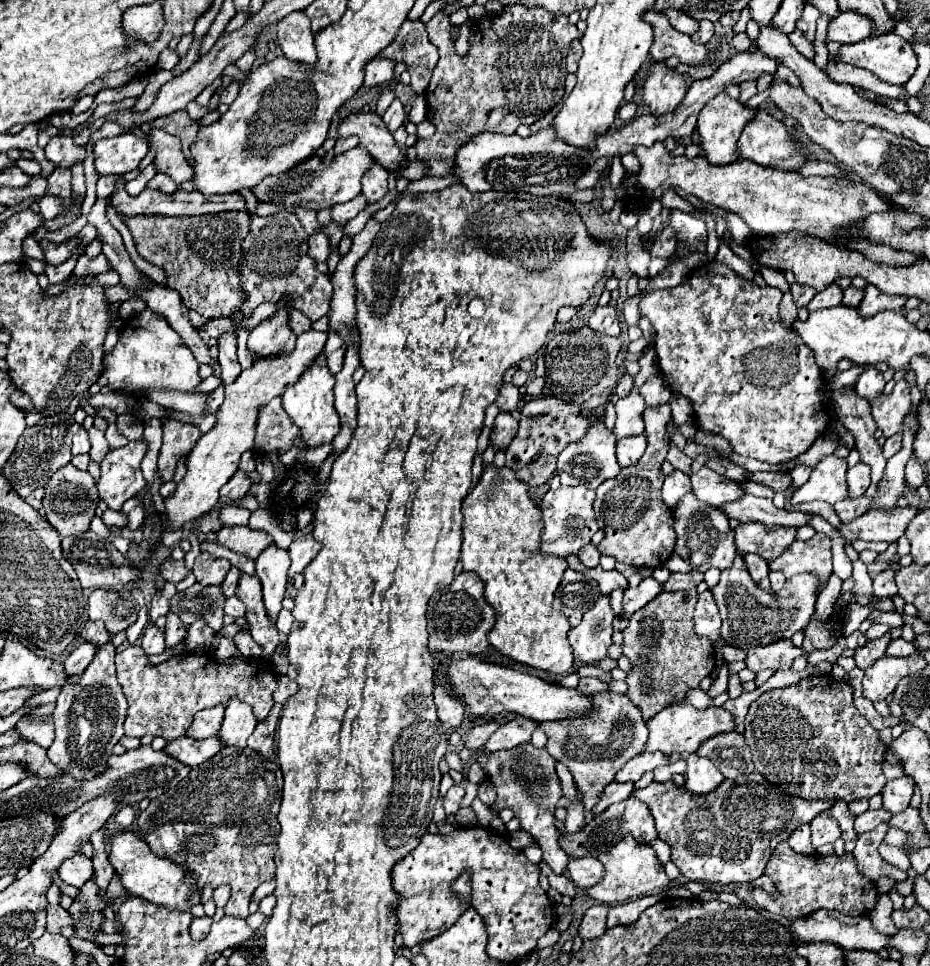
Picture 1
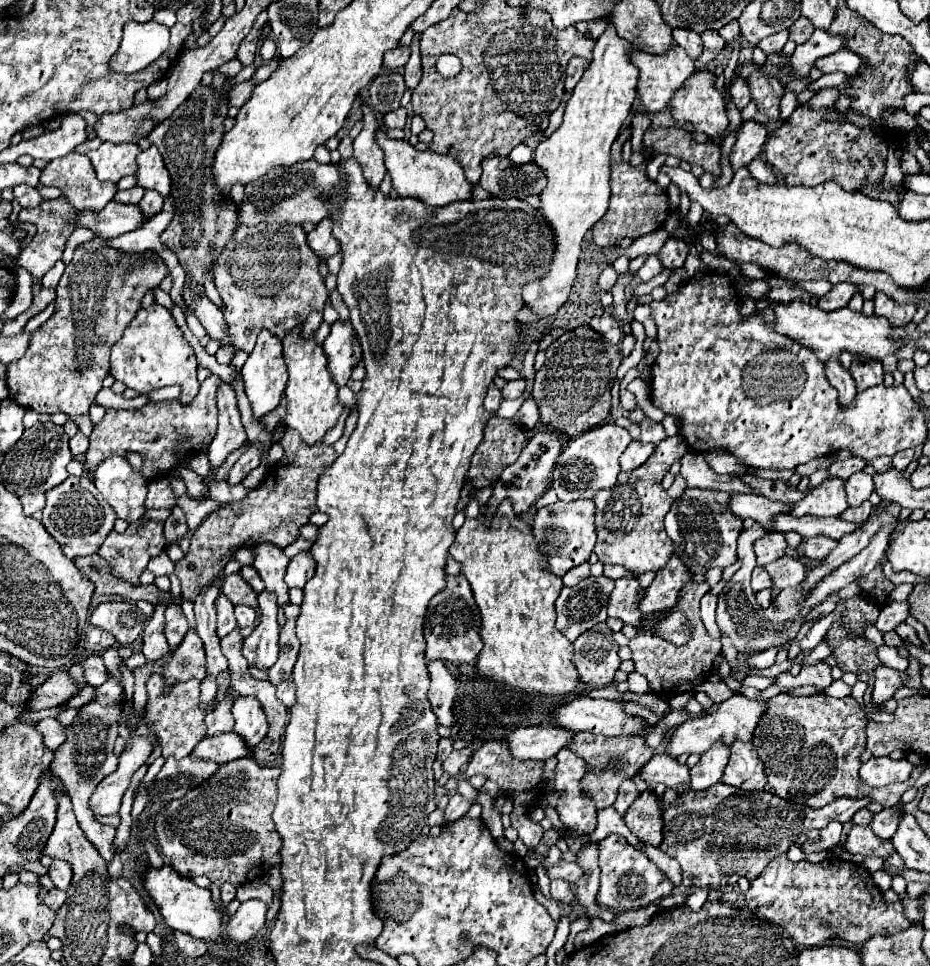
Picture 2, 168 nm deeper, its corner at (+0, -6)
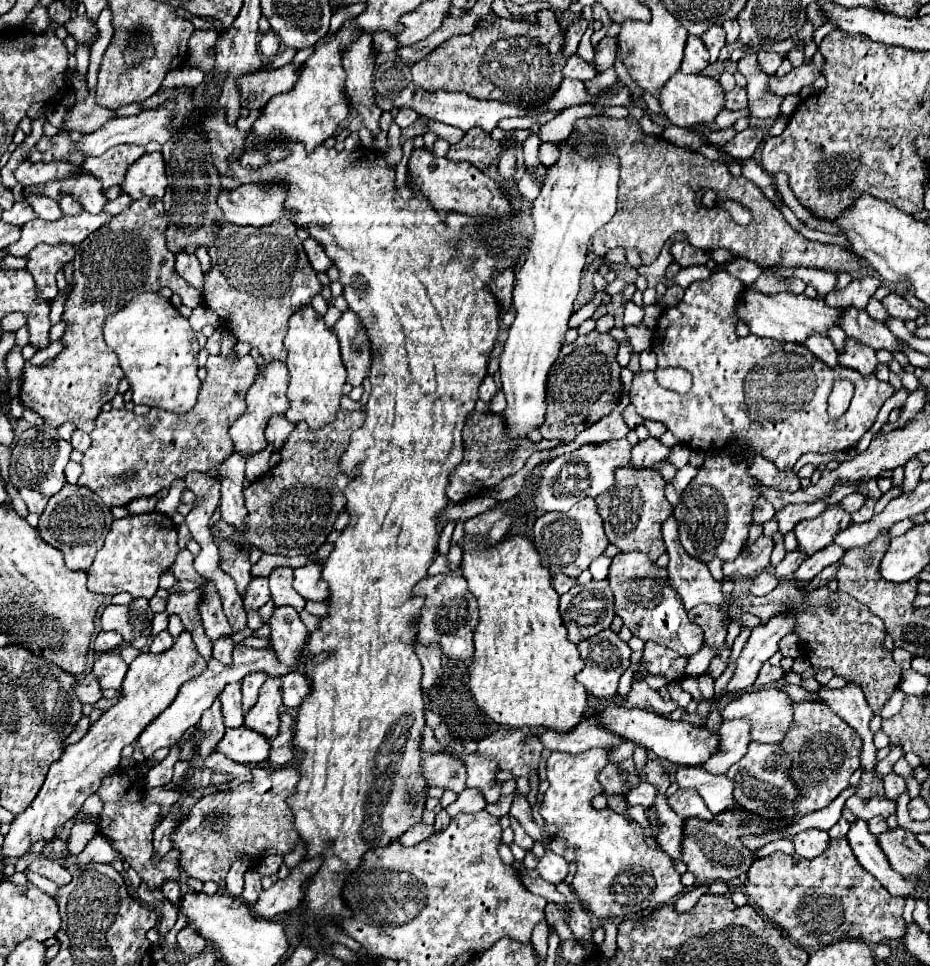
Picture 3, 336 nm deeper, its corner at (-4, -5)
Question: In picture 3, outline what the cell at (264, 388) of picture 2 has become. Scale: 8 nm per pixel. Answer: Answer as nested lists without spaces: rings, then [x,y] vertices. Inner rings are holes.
[[[264,361],[264,365],[260,365],[260,373],[256,375],[256,381],[250,385],[250,389],[246,393],[246,403],[248,403],[246,413],[230,427],[230,437],[234,441],[236,451],[242,451],[244,455],[252,455],[256,451],[262,451],[268,445],[266,439],[264,439],[264,429],[266,429],[268,419],[274,413],[284,415],[288,411],[286,387],[288,387],[286,363],[282,363],[282,361]]]

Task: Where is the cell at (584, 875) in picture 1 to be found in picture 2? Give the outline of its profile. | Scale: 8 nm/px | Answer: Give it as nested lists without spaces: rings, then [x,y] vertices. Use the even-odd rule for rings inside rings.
[[[560,860],[560,862],[554,864],[554,866],[548,866],[548,862],[544,862],[544,870],[546,870],[546,874],[548,874],[550,880],[562,878],[562,880],[574,884],[576,878],[580,878],[580,870],[582,870],[582,868],[580,868],[576,862],[564,862],[564,860]]]

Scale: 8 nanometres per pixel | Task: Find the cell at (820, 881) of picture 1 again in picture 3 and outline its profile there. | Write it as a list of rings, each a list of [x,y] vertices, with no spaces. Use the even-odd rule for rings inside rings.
[[[832,839],[826,853],[816,859],[804,859],[798,855],[786,855],[776,851],[764,859],[754,861],[748,871],[746,893],[756,909],[760,909],[772,923],[782,927],[796,945],[804,949],[832,945],[840,939],[860,939],[864,943],[882,943],[886,939],[902,939],[906,933],[906,921],[902,917],[904,897],[890,895],[876,877],[866,869],[860,869],[850,845],[846,839]]]

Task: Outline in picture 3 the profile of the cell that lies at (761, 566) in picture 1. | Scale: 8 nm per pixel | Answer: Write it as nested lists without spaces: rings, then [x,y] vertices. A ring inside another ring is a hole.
[[[758,573],[754,579],[752,579],[752,585],[750,585],[750,593],[752,595],[768,595],[772,589],[776,589],[780,581],[770,575],[770,573]]]

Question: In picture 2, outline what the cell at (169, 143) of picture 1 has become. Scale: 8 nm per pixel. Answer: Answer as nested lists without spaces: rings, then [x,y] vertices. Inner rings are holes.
[[[150,146],[148,150],[140,152],[138,158],[136,158],[136,164],[138,164],[138,170],[136,170],[136,186],[148,190],[158,190],[164,198],[170,194],[170,178],[168,178],[168,170],[164,168],[164,162],[162,162],[162,156],[160,152],[156,150],[156,146]]]

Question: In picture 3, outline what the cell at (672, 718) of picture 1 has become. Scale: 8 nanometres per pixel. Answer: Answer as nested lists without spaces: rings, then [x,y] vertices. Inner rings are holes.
[[[776,687],[742,693],[722,709],[722,719],[742,717],[748,717],[752,725],[752,741],[778,743],[792,723],[792,701]]]

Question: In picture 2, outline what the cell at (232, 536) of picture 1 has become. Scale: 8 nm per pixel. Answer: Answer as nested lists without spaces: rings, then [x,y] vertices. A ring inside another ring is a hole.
[[[258,544],[254,550],[256,550],[254,568],[266,582],[266,590],[276,594],[280,608],[286,606],[288,604],[288,586],[284,582],[284,574],[286,574],[286,566],[290,560],[284,556],[284,552],[280,548],[276,548],[272,544]]]

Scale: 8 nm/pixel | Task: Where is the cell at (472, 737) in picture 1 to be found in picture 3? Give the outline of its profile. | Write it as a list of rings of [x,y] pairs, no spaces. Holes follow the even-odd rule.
[[[440,753],[440,755],[424,755],[424,777],[430,787],[442,787],[450,789],[454,793],[462,793],[466,789],[466,773],[464,765],[456,761],[450,753]]]

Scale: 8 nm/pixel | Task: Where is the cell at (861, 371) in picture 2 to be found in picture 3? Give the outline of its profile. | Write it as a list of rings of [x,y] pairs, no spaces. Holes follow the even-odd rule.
[[[848,337],[846,341],[846,349],[840,353],[840,363],[844,367],[850,367],[854,371],[858,371],[860,375],[872,375],[878,367],[878,359],[876,359],[876,351],[860,345],[856,339]]]

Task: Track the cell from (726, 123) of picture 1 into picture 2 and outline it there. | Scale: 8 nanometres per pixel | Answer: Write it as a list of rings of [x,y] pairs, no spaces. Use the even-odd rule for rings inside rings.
[[[696,70],[688,76],[674,92],[668,108],[678,124],[692,124],[694,130],[700,130],[710,138],[728,128],[724,100],[714,86],[712,72]]]

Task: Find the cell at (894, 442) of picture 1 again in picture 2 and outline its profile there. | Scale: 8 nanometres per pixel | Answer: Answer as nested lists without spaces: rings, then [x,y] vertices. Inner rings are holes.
[[[908,448],[908,450],[902,450],[900,454],[896,454],[896,456],[892,458],[892,466],[894,466],[896,470],[906,470],[906,466],[908,466],[912,460],[914,460],[914,450]]]

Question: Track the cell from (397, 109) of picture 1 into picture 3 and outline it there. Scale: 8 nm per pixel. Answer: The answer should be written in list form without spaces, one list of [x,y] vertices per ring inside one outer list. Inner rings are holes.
[[[400,109],[394,121],[404,129],[404,127],[412,125],[416,119],[418,119],[418,113],[416,113],[416,111],[412,111],[412,109]]]

